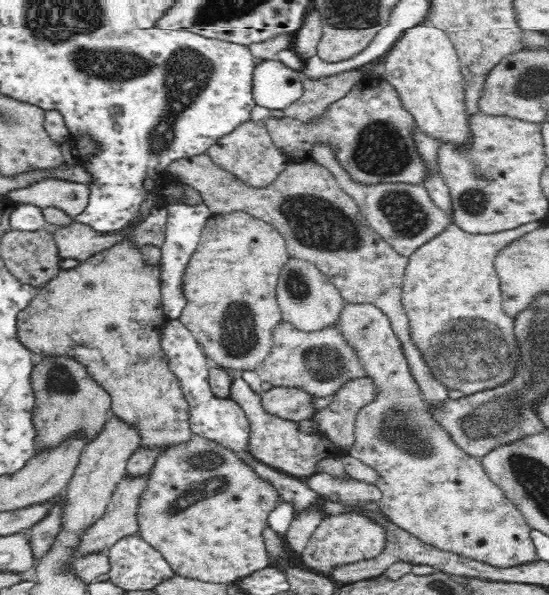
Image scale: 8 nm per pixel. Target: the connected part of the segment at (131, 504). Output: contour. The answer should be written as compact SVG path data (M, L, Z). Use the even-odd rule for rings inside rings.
M148 474L144 477L124 476L123 480L112 492L105 514L99 520L96 520L94 524L88 525L79 536L79 543L75 546L76 557L88 556L88 554L94 554L94 552L104 552L125 536L139 534L136 512L138 512L138 504L140 504L140 495L146 490L146 484L148 484Z

